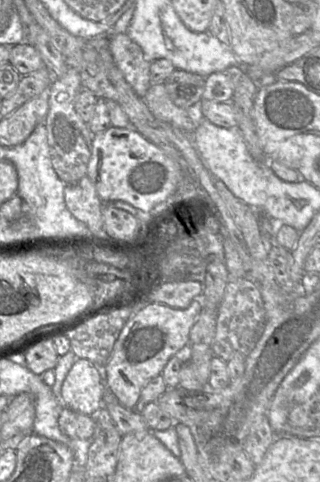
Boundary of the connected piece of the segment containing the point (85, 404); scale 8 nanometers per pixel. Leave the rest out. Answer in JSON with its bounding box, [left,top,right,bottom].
[62,359,105,416]

